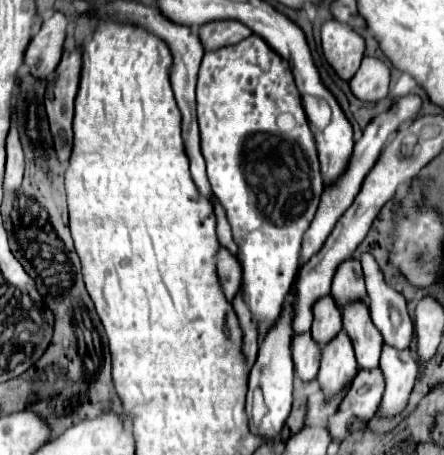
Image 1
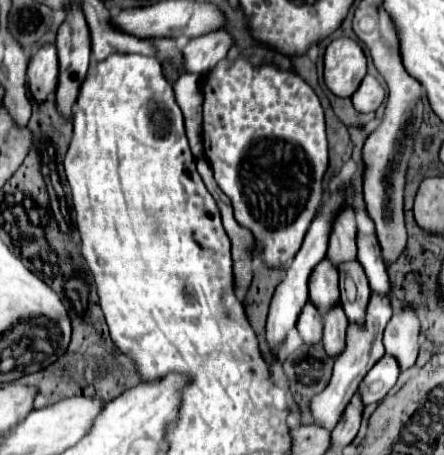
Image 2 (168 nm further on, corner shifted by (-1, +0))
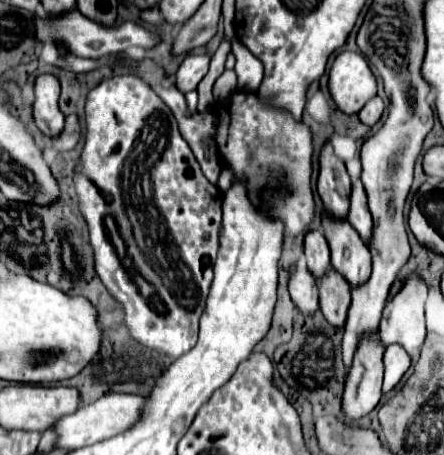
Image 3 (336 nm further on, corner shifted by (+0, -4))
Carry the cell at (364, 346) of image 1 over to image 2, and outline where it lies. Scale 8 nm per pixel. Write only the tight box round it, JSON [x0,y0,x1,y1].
[340,262,370,326]

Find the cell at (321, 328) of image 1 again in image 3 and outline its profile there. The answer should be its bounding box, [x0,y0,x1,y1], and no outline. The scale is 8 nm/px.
[305,230,331,280]

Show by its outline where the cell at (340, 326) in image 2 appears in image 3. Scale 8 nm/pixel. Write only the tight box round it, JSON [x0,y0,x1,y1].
[319,268,351,328]

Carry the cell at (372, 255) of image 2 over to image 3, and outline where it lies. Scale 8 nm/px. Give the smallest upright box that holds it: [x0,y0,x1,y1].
[347,180,371,244]

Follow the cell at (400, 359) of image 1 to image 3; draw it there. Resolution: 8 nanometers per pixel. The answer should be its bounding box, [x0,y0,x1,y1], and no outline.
[379,274,427,354]

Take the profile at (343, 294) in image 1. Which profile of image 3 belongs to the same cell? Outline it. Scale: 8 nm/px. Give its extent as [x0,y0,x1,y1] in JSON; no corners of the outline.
[317,142,351,218]

